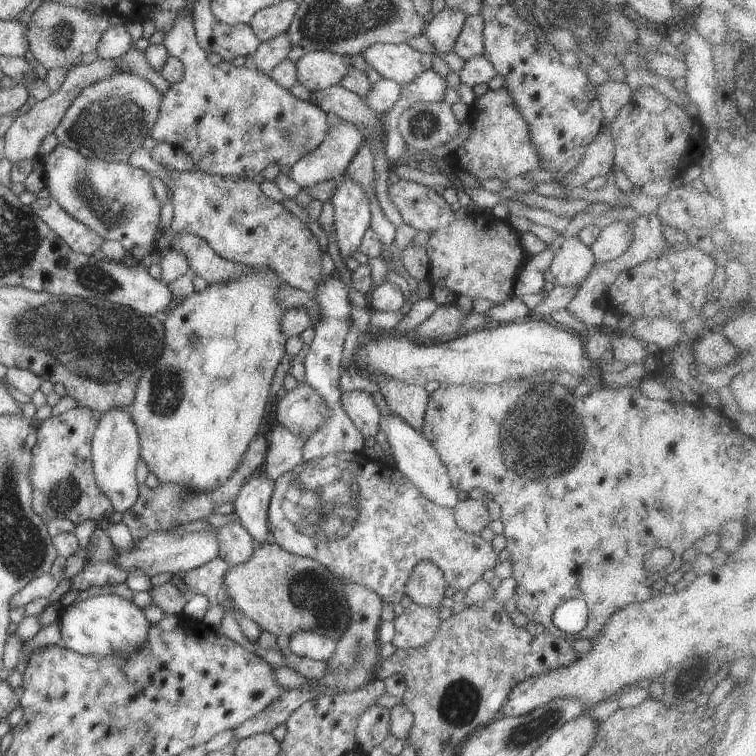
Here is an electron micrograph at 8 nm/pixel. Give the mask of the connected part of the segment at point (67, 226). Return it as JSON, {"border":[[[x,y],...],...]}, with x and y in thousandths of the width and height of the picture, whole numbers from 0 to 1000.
{"border":[[[50,261],[40,272],[98,333],[122,337],[140,319],[120,302],[93,286],[69,261]]]}

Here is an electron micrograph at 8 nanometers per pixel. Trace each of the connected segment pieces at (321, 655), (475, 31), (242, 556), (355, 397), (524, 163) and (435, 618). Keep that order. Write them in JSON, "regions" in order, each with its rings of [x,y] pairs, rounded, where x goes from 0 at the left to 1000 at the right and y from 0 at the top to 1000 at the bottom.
{"regions":[[[[392,835],[381,856],[388,865],[431,876],[444,857],[446,847],[425,840],[421,835]]],[[[618,20],[607,42],[599,67],[615,79],[642,71],[640,25],[635,20]]],[[[311,689],[294,696],[288,701],[288,733],[304,750],[325,743],[336,730],[339,717],[323,694]]],[[[476,515],[455,517],[450,532],[455,545],[466,554],[481,579],[499,574],[504,545],[489,520]]],[[[668,114],[659,120],[644,116],[639,126],[630,128],[620,143],[619,160],[623,167],[620,181],[598,205],[608,224],[619,225],[632,238],[659,235],[671,241],[708,222],[717,222],[713,204],[701,188],[700,167]]],[[[545,798],[521,821],[522,840],[517,848],[526,858],[544,858],[561,854],[578,837],[583,820],[579,803],[560,803]]]]}

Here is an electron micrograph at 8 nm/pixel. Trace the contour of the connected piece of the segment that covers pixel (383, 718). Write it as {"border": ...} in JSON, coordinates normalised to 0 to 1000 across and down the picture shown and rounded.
{"border":[[[497,931],[478,944],[472,960],[472,984],[479,997],[487,997],[516,974],[516,940]]]}

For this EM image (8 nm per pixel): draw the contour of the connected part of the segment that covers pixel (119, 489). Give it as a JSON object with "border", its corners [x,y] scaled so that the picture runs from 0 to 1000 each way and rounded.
{"border":[[[164,538],[139,542],[120,585],[123,623],[131,647],[146,660],[156,679],[169,675],[183,661],[181,611],[185,597],[184,574],[173,546]]]}

